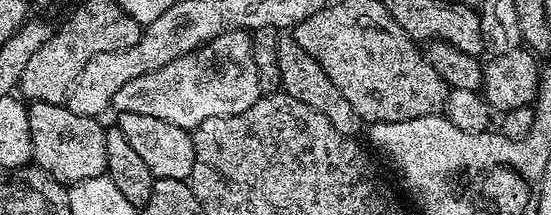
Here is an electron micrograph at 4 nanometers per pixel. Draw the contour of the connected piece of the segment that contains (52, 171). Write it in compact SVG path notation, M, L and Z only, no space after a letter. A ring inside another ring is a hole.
M33 101L28 105L30 115L30 143L32 161L39 168L61 181L65 187L76 185L79 181L94 179L107 174L106 129L95 117L74 115L67 104L55 105L45 101Z

